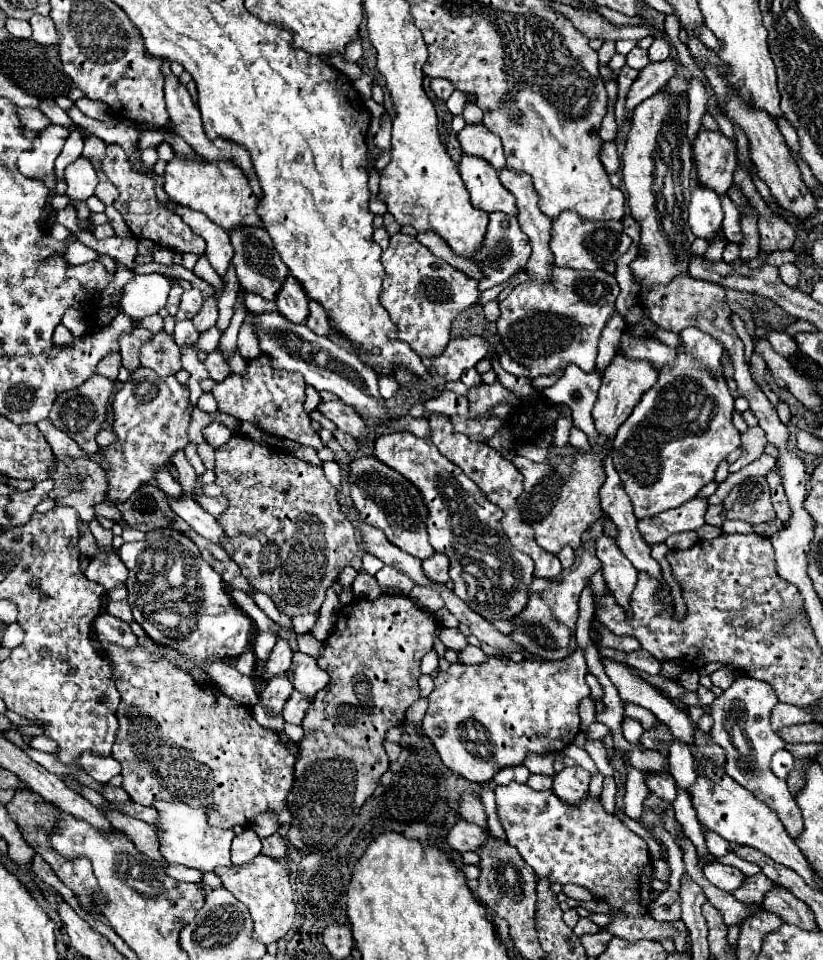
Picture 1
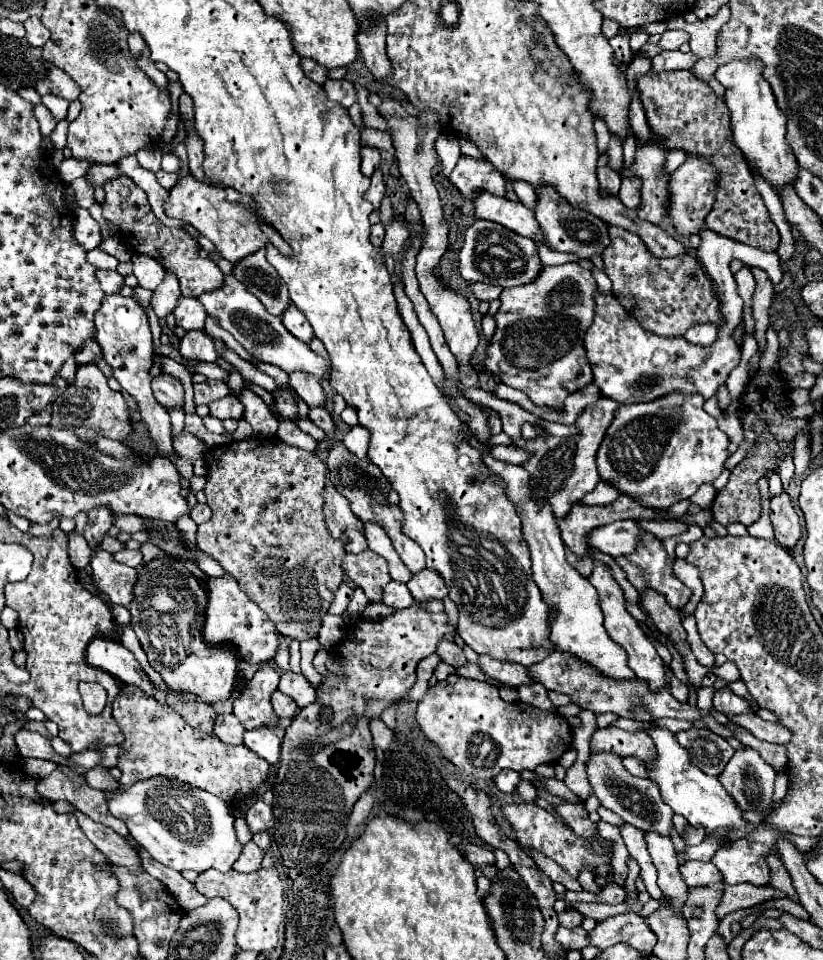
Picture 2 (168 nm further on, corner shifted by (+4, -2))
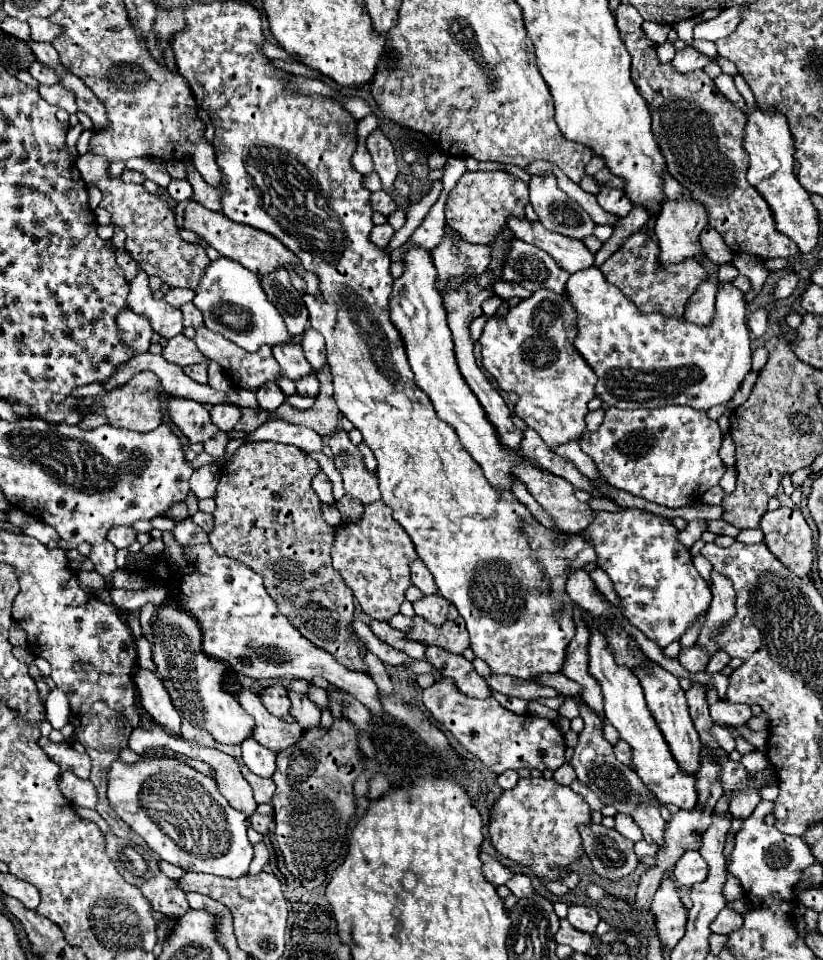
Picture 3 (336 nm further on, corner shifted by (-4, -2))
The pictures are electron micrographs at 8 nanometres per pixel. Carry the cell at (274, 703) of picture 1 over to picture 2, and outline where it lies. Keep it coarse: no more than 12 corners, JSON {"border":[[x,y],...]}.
{"border":[[268,725],[244,733],[244,745],[270,765],[280,759],[276,729]]}

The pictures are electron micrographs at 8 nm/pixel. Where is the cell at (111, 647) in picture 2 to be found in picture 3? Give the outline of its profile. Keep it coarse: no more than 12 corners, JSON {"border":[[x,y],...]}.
{"border":[[138,667],[140,705],[158,725],[180,735],[182,717],[154,673]]}

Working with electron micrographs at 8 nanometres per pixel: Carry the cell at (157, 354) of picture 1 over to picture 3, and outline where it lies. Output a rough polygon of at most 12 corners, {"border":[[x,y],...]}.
{"border":[[170,395],[172,423],[190,443],[220,431],[200,403]]}

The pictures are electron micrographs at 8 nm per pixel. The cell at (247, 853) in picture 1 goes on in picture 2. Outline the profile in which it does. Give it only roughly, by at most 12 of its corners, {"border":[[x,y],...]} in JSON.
{"border":[[250,839],[234,871],[250,873],[260,869],[264,851]]}

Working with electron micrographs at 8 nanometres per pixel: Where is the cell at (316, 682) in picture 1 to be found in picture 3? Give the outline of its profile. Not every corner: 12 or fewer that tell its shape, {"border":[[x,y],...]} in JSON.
{"border":[[290,691],[290,715],[302,729],[320,725],[320,709]]}

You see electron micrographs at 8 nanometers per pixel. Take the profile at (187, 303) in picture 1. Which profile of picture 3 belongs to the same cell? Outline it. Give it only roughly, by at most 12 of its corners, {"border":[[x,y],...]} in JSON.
{"border":[[194,303],[182,305],[184,325],[198,329],[204,325],[200,309]]}

